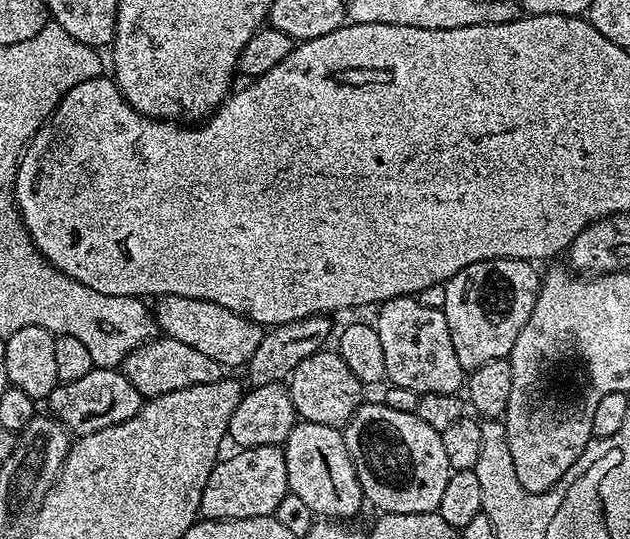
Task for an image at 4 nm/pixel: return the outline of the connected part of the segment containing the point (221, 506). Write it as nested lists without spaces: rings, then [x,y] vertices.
[[[277,445],[239,449],[232,457],[224,456],[209,475],[209,483],[205,483],[205,491],[201,495],[200,514],[212,521],[233,519],[257,519],[278,514],[283,500],[289,497],[289,471],[285,467],[285,455]]]

